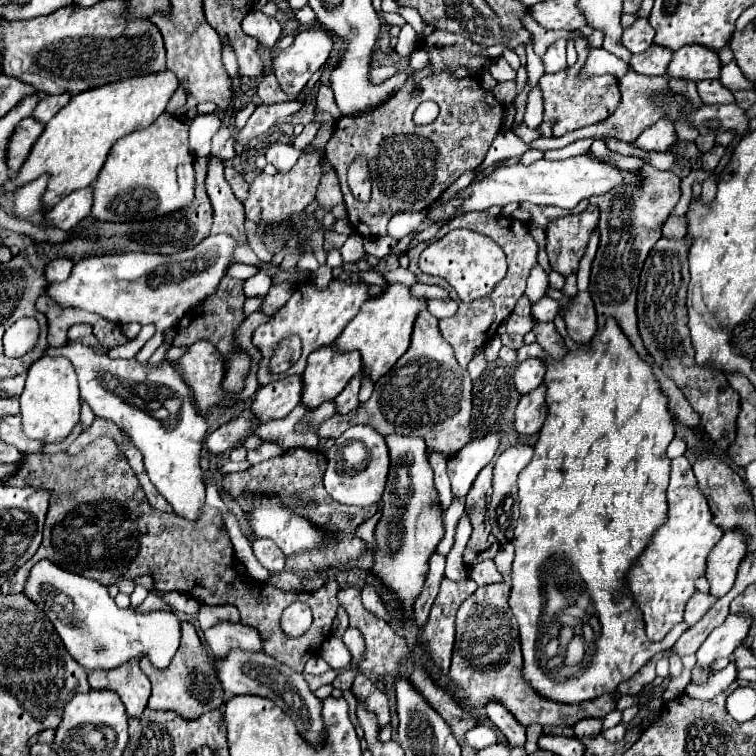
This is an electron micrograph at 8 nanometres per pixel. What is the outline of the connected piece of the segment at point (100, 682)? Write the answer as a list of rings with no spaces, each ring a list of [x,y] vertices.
[[[131,659],[115,669],[93,669],[89,671],[91,689],[113,689],[121,697],[127,715],[137,717],[147,707],[151,695],[151,681],[141,671],[139,659]]]

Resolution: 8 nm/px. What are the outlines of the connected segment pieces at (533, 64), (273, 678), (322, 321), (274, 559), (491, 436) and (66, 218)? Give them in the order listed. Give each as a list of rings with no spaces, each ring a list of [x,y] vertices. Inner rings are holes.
[[[533,41],[529,42],[525,47],[527,62],[527,77],[529,77],[529,85],[533,87],[541,75],[543,75],[543,69],[541,69],[541,59],[533,53]]]
[[[231,651],[227,659],[215,661],[217,675],[221,679],[221,685],[227,693],[227,697],[233,695],[261,695],[273,699],[289,717],[297,723],[297,729],[309,743],[319,743],[323,737],[323,723],[321,723],[321,701],[313,695],[313,691],[307,687],[301,673],[295,673],[293,669],[285,667],[283,663],[277,663],[277,659],[265,655],[265,653],[245,653],[245,651]]]
[[[331,279],[331,283],[325,289],[319,289],[313,281],[299,283],[297,289],[293,291],[291,299],[273,315],[273,319],[267,325],[257,327],[257,331],[253,333],[253,345],[259,347],[261,353],[263,353],[257,373],[258,383],[267,385],[267,383],[284,378],[285,375],[301,375],[305,371],[309,353],[315,351],[321,345],[331,345],[341,335],[341,331],[345,329],[345,325],[359,313],[361,305],[369,297],[369,287],[371,285],[365,283],[365,281],[349,283],[347,285],[347,281],[341,281],[341,279]],[[291,335],[301,337],[301,343],[303,343],[301,359],[289,371],[285,371],[282,374],[273,374],[271,373],[271,369],[269,369],[271,355],[277,349],[277,343],[283,341],[285,337],[291,337]]]
[[[255,539],[253,543],[253,553],[257,557],[257,561],[269,571],[269,573],[279,573],[283,571],[285,565],[285,555],[283,551],[269,539]]]
[[[487,433],[485,437],[469,441],[457,455],[447,463],[447,473],[451,479],[451,489],[455,497],[465,497],[477,473],[493,459],[501,443],[501,433]]]
[[[93,187],[73,191],[47,213],[49,225],[67,231],[75,227],[81,219],[89,217],[91,205],[93,205]]]

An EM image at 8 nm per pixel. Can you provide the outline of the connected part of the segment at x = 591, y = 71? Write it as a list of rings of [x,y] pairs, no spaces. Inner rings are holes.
[[[587,43],[587,49],[589,49],[589,55],[587,55],[585,65],[577,73],[579,79],[587,79],[593,75],[605,75],[605,73],[615,75],[617,79],[621,79],[621,75],[625,75],[627,63],[621,63],[621,59],[617,59],[603,47],[593,47]]]

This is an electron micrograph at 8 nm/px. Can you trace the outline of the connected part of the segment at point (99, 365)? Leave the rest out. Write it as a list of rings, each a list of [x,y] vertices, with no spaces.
[[[79,341],[65,343],[63,347],[57,347],[57,349],[49,347],[45,353],[63,355],[73,363],[75,373],[79,375],[81,399],[85,399],[89,403],[95,417],[117,423],[119,429],[123,433],[127,433],[131,437],[131,441],[135,443],[135,447],[143,453],[145,469],[147,469],[151,483],[173,505],[175,513],[183,519],[197,519],[201,513],[201,505],[205,501],[205,483],[201,481],[203,471],[199,467],[199,459],[201,459],[203,439],[207,437],[207,423],[195,411],[191,391],[185,385],[185,381],[177,375],[177,371],[171,367],[171,363],[165,361],[155,367],[155,365],[141,365],[135,359],[105,359],[103,353],[97,353],[95,349],[91,349]]]

